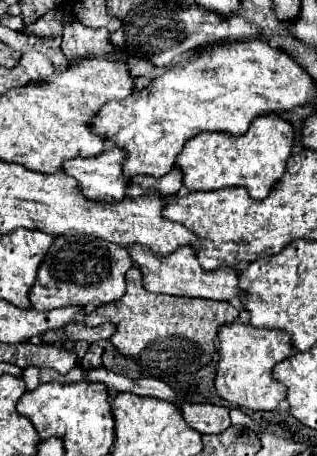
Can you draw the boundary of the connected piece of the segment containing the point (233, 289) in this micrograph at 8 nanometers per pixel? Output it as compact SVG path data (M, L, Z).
M129 245L127 247L133 263L137 263L141 275L143 275L143 287L149 293L161 293L161 295L177 295L177 297L201 297L201 299L217 299L227 301L231 297L243 297L239 289L239 273L231 267L219 269L219 271L203 271L193 247L183 245L181 249L173 251L171 255L157 255L147 247L141 245Z

